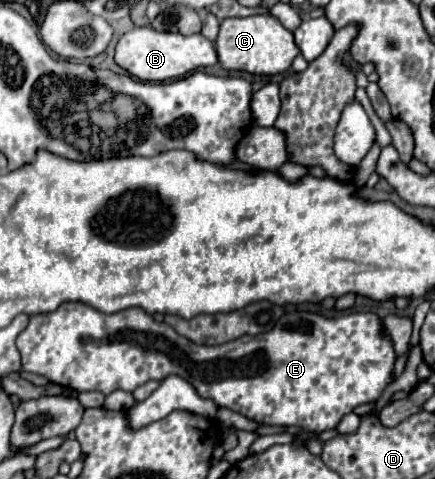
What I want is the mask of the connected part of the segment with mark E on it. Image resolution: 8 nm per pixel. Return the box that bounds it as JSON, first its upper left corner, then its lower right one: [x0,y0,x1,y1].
[16,303,396,433]

